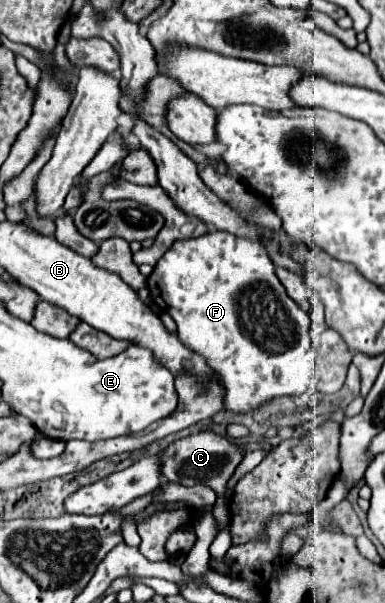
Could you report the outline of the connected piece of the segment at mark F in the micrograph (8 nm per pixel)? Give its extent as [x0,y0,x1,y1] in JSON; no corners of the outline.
[147,223,315,413]

